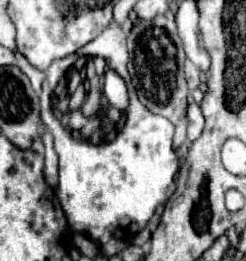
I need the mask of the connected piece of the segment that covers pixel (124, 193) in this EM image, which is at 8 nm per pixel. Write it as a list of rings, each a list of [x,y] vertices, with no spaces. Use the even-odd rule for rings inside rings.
[[[107,26],[95,40],[77,50],[77,56],[101,56],[107,60],[107,66],[115,70],[129,88],[129,106],[125,114],[125,124],[113,142],[91,144],[87,140],[77,140],[53,114],[51,94],[55,86],[47,86],[45,82],[41,90],[41,120],[49,128],[55,140],[55,152],[59,156],[59,186],[57,198],[67,216],[67,222],[73,230],[91,236],[91,240],[99,242],[99,236],[105,232],[113,232],[115,228],[127,228],[137,224],[145,228],[145,224],[155,214],[159,204],[165,204],[167,190],[179,172],[179,158],[171,146],[175,126],[153,112],[149,112],[137,98],[137,92],[131,84],[131,76],[127,72],[127,34],[119,26]]]

